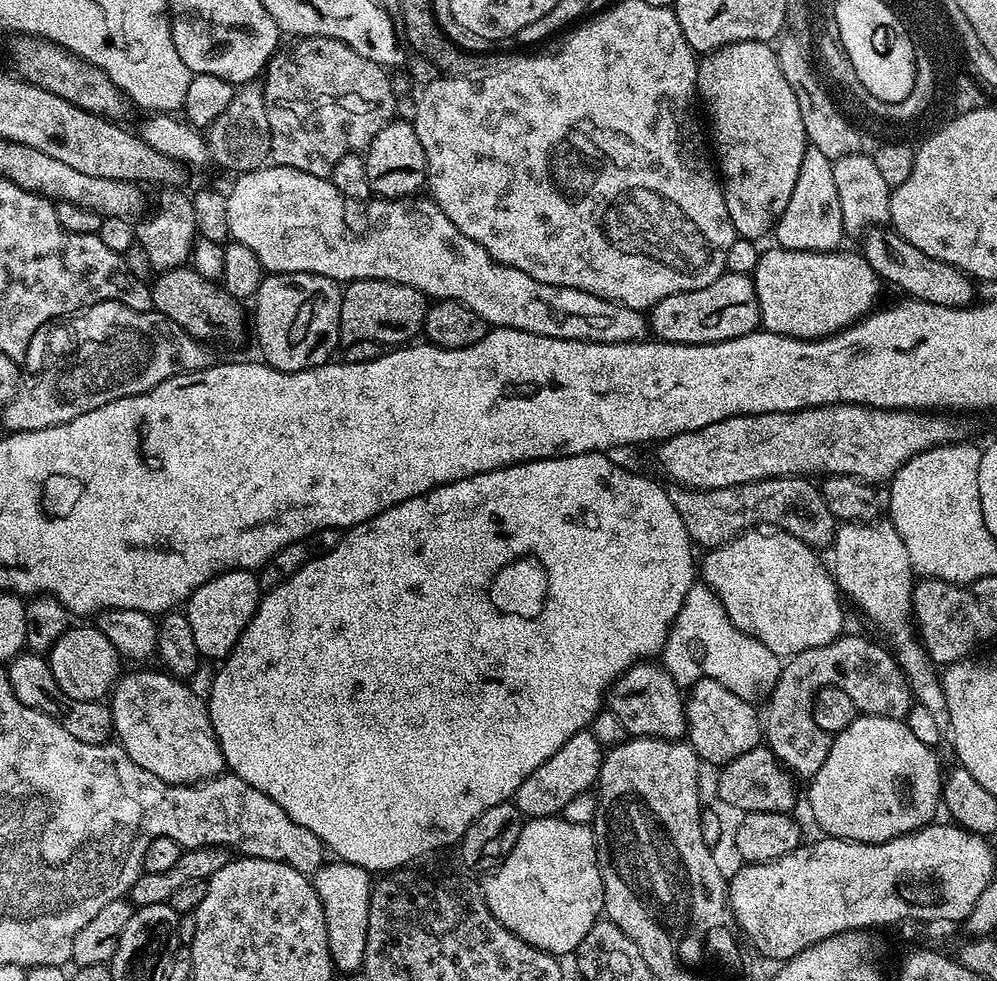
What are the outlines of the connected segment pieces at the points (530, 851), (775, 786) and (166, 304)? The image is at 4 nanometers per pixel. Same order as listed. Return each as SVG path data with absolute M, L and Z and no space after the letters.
M559 815L529 819L522 834L518 834L518 842L514 842L514 850L510 850L500 865L483 877L482 887L490 914L494 914L506 930L522 938L522 942L557 958L564 958L567 952L568 955L575 953L582 938L590 934L604 912L604 887L596 861L596 839L592 829L587 824L566 822Z
M757 746L723 765L716 776L716 796L724 804L737 808L737 813L787 812L796 804L797 781L782 767L780 759L767 746Z
M190 266L161 272L151 281L152 306L182 331L209 345L236 344L244 336L244 308L217 281L202 278Z

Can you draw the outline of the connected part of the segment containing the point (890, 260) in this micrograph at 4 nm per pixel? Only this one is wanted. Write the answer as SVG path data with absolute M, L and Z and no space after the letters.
M884 226L874 228L871 232L864 233L862 243L862 254L866 262L870 262L881 281L885 285L893 284L894 287L901 288L905 297L951 308L969 307L977 299L977 285L971 276L946 262L938 262L938 258L930 258L930 254L922 254L918 246L910 246L910 242L906 242L906 238L902 238L895 230Z

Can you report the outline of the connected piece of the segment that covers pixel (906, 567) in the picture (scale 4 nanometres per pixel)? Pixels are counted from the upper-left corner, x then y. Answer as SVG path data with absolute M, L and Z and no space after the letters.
M887 518L855 524L841 523L830 545L831 552L830 571L836 587L847 599L849 596L864 611L865 618L872 620L873 626L885 636L883 639L894 653L896 665L904 671L915 703L926 706L940 725L947 725L948 711L941 673L929 658L914 627L914 573L910 554L906 554L906 546L902 546L896 527Z

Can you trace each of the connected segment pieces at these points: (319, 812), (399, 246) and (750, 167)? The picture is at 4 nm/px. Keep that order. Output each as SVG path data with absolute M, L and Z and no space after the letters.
M587 452L573 456L551 456L548 460L526 460L522 464L512 464L509 468L499 468L493 472L483 472L443 484L424 496L398 502L398 506L390 506L390 510L382 510L382 514L355 524L341 535L334 550L324 556L309 559L308 564L302 566L298 574L294 574L294 578L290 578L282 586L265 591L256 607L256 613L238 638L234 650L216 668L214 686L206 701L210 722L220 743L227 771L242 778L242 782L254 786L254 790L262 790L262 794L274 798L274 802L278 802L278 806L282 806L282 810L286 810L286 814L290 814L290 818L294 818L298 826L306 826L310 834L317 836L335 859L362 866L369 874L387 874L411 865L416 862L412 860L419 856L428 856L439 848L450 847L451 844L452 847L459 845L478 814L486 814L490 806L509 803L515 797L518 786L522 786L522 782L526 782L526 778L534 774L534 770L538 770L538 766L542 766L546 758L550 758L563 744L570 742L575 732L583 732L591 725L592 719L605 707L608 689L627 668L655 657L652 656L655 652L656 655L663 653L672 624L678 618L678 610L682 610L682 602L692 589L694 577L691 552L694 551L694 545L688 538L686 526L682 526L682 518L678 518L678 510L674 510L674 502L670 502L668 488L648 476L639 476L636 472L619 468L610 457L611 455L603 452Z
M269 163L267 166L254 170L253 172L241 172L233 180L236 181L233 182L232 189L227 189L226 192L228 197L228 201L226 202L226 222L230 222L228 235L233 241L241 243L246 246L247 249L254 252L255 257L258 258L258 262L261 264L265 273L313 272L314 274L325 276L337 282L351 282L353 280L393 280L399 284L410 285L411 288L424 293L425 296L431 298L433 301L457 300L458 302L462 302L466 306L470 306L470 310L474 310L474 314L478 314L482 317L484 323L492 328L526 330L530 334L542 334L546 338L581 340L582 342L594 342L595 344L634 344L637 340L645 339L645 337L649 335L650 325L647 315L639 308L631 308L625 304L616 304L613 300L603 300L594 294L586 294L577 288L563 288L562 286L547 284L546 282L538 282L538 278L530 278L530 274L522 274L522 270L514 270L510 266L499 264L490 254L486 254L486 250L482 246L478 246L478 242L474 242L474 238L466 238L466 234L462 234L462 230L458 230L454 226L454 222L450 222L450 218L446 218L446 214L442 214L440 207L433 204L431 199L377 199L377 204L369 203L367 205L367 207L369 206L368 229L366 229L361 236L348 236L348 220L344 217L346 201L344 195L333 186L329 177L306 174L302 170L294 170L288 166L282 166L281 164Z
M763 40L734 42L701 55L696 66L696 90L702 108L708 111L712 123L710 140L716 143L716 156L720 159L718 176L722 181L726 210L737 237L759 241L775 229L780 216L790 202L794 182L798 182L798 169L802 166L802 154L810 147L806 130L802 126L802 114L798 110L798 98L790 90L790 82L778 66L775 47Z

